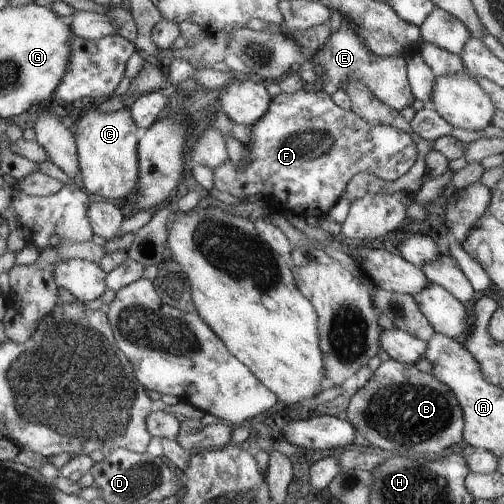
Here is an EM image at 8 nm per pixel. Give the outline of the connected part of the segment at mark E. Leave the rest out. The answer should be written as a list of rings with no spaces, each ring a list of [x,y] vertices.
[[[342,17],[342,23],[339,30],[326,42],[326,46],[320,48],[318,56],[312,64],[317,74],[317,82],[322,78],[321,68],[324,70],[324,84],[322,90],[327,92],[331,97],[336,96],[341,86],[348,79],[360,79],[366,83],[366,86],[374,93],[374,96],[387,104],[390,108],[400,112],[406,106],[412,106],[416,99],[412,92],[408,77],[407,64],[404,56],[401,54],[390,55],[388,57],[376,56],[361,41],[353,25]]]

